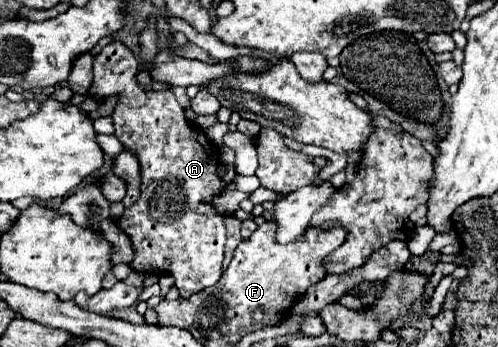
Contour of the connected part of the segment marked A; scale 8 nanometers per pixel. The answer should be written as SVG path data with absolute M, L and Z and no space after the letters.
M113 40L113 42L109 42L97 56L95 56L95 60L93 60L93 84L91 84L91 88L89 88L89 92L87 94L103 94L105 98L109 98L109 96L117 96L117 106L115 106L115 112L113 112L113 124L115 124L115 136L123 142L123 146L127 148L127 150L133 150L135 154L137 154L137 158L139 158L139 164L141 164L141 178L143 178L143 182L141 182L141 196L139 196L139 200L131 206L131 208L127 208L125 210L125 214L121 216L121 220L119 220L119 226L123 228L123 232L127 232L129 236L131 236L131 242L133 242L133 248L135 248L135 258L133 258L133 262L131 262L131 268L133 270L137 270L137 272L167 272L167 274L171 274L173 278L175 278L175 286L179 288L179 292L181 292L181 298L189 298L189 296L193 296L195 292L199 292L199 290L203 290L203 288L209 288L209 286L213 286L219 278L221 278L221 272L223 272L223 246L225 246L225 218L223 218L223 214L219 214L217 212L217 208L213 206L213 198L215 196L219 196L221 192L223 192L223 188L225 188L225 182L223 182L223 178L219 176L219 148L211 142L211 140L207 140L207 136L205 136L205 132L201 130L201 128L197 128L197 126L193 126L187 118L185 118L185 112L183 112L183 108L177 104L177 100L175 100L175 96L173 96L173 92L171 90L161 90L161 92L145 92L141 86L139 86L139 82L135 80L135 64L133 64L133 52L123 44L123 42L119 42L119 40Z

